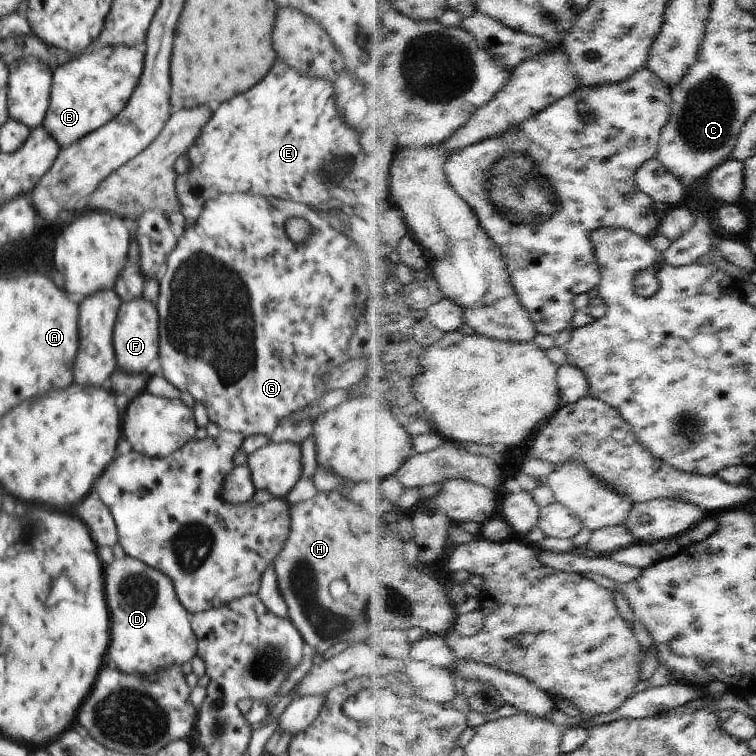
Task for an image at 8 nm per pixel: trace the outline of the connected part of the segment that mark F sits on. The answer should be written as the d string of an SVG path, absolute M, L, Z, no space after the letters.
M144 297L134 298L130 302L121 302L112 337L117 369L126 374L146 373L150 363L159 358L160 330L159 316L155 304L148 302Z

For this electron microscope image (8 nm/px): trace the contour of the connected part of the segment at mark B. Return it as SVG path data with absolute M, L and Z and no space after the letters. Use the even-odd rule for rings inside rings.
M106 46L90 54L74 56L53 72L50 100L42 128L61 149L102 128L126 108L138 81L142 80L142 66L144 52L128 46Z

